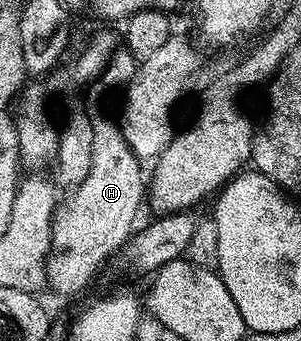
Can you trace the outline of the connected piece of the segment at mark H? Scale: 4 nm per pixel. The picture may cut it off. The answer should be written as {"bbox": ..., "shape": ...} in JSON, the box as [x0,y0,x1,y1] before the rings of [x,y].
{"bbox":[47,112,145,294],"shape":[[[97,112],[91,114],[93,124],[93,168],[81,184],[70,191],[67,199],[60,201],[55,208],[55,223],[51,233],[51,251],[47,257],[47,284],[59,294],[79,294],[95,278],[95,273],[103,266],[103,261],[119,253],[136,229],[135,217],[139,205],[145,202],[145,170],[141,161],[130,150],[122,136],[120,123],[113,117],[106,118]]]}

